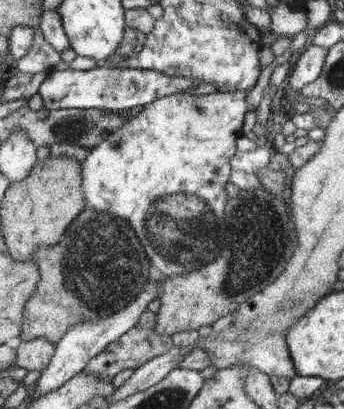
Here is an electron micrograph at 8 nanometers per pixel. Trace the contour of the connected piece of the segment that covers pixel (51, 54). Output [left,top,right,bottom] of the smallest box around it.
[16,26,61,73]

